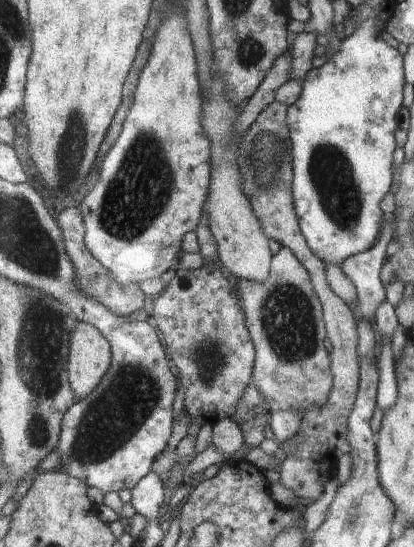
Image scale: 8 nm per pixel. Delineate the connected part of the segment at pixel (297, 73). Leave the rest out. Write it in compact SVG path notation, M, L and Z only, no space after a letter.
M299 30L294 42L293 49L290 50L290 80L304 83L306 76L313 70L313 58L316 55L317 36L310 31Z

